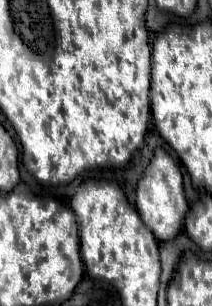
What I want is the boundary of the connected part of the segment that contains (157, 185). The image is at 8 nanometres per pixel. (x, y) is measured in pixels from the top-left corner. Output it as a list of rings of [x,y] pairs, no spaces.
[[[157,147],[151,161],[143,171],[143,179],[137,185],[137,201],[135,207],[143,219],[143,223],[153,231],[157,241],[171,241],[183,227],[183,219],[187,213],[187,199],[183,191],[183,175],[177,161],[163,149]]]

